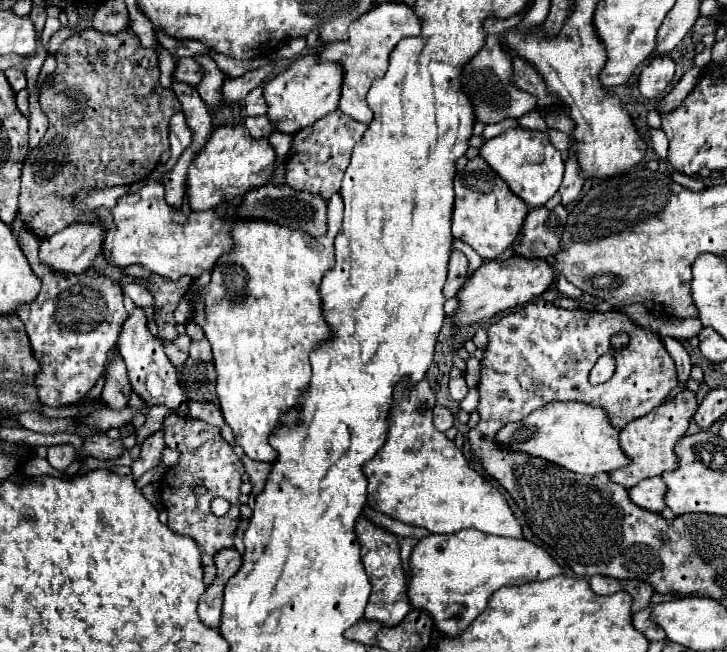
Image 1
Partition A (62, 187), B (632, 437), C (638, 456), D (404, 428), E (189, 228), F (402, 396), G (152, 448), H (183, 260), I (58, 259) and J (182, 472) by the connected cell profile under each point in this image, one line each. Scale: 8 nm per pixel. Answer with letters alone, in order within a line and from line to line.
A
B C
D F
E H
G
I
J

